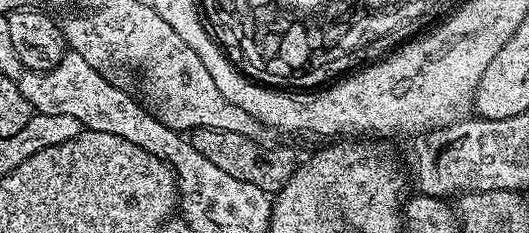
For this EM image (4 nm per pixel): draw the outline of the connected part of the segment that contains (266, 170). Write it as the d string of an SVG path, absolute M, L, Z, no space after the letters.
M198 127L191 132L190 141L194 149L198 149L202 157L206 157L206 161L214 161L214 165L218 165L218 169L223 169L225 173L230 173L230 177L238 177L238 181L250 181L250 185L258 185L258 189L269 193L279 193L298 166L298 159L290 148L272 145L262 150L261 144L238 132Z

